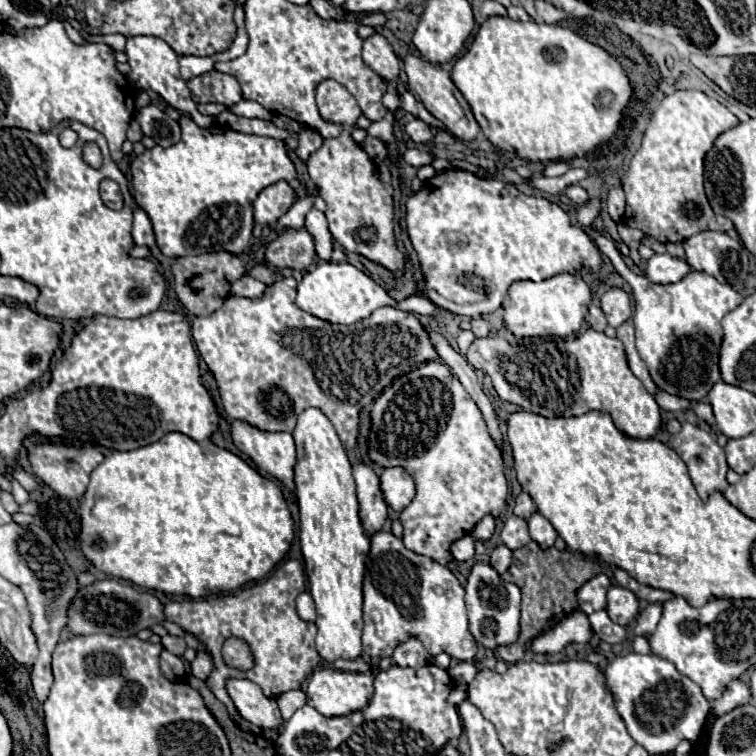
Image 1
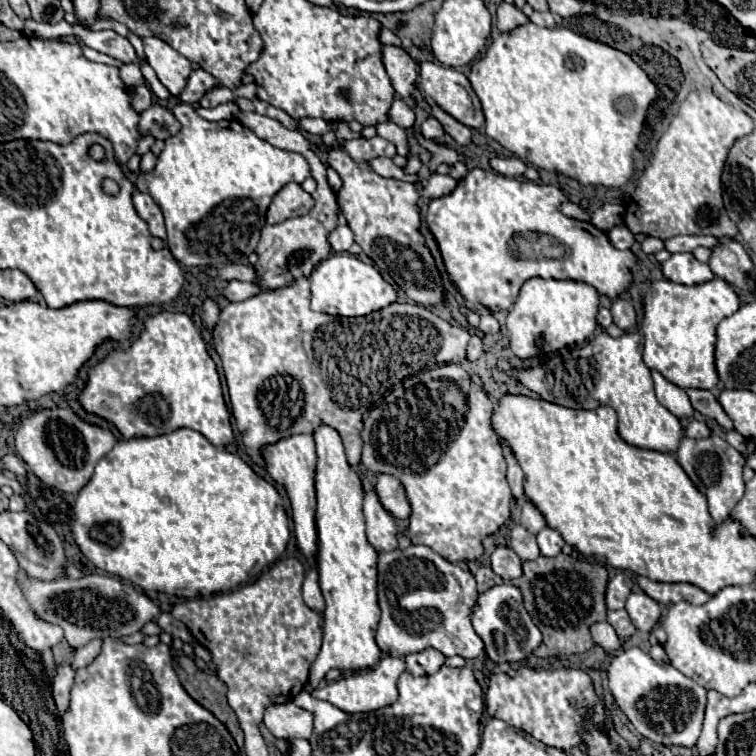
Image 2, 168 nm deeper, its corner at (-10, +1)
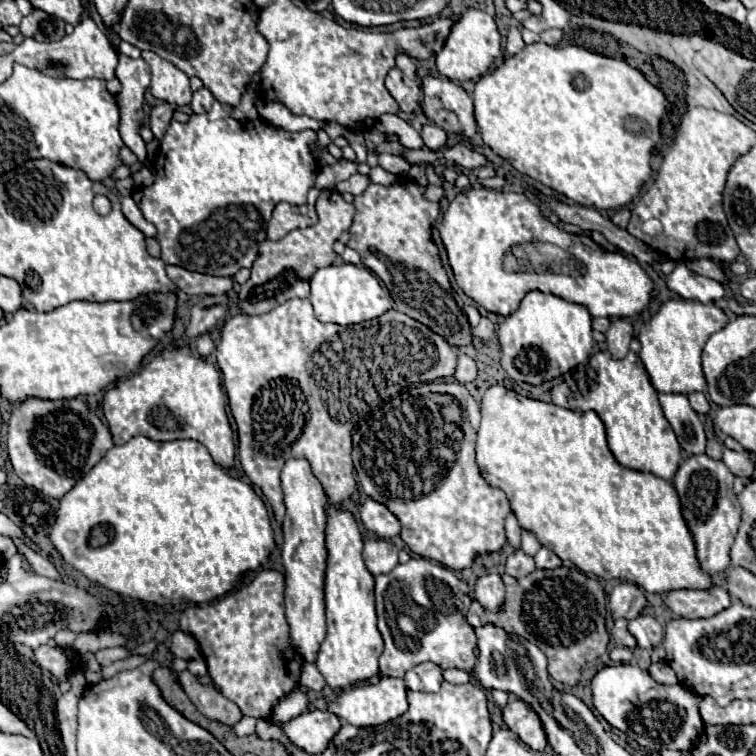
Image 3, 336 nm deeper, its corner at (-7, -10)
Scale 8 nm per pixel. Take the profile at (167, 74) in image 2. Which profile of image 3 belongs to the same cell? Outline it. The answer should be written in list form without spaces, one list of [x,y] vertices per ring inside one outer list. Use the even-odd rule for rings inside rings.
[[[141,52],[141,58],[151,66],[151,94],[157,100],[185,106],[191,102],[189,76],[181,72],[169,60],[163,60],[155,52]]]

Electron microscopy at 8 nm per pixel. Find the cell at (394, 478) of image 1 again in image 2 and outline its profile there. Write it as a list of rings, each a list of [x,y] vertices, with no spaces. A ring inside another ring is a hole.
[[[380,475],[378,483],[374,485],[374,491],[378,493],[378,499],[382,501],[382,507],[394,517],[394,519],[406,519],[410,515],[410,505],[404,495],[402,483],[392,475]]]

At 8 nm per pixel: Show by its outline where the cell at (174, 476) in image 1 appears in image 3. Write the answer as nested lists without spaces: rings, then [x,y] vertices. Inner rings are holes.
[[[135,436],[123,446],[113,446],[103,460],[87,474],[79,484],[63,496],[63,502],[59,502],[59,516],[51,528],[51,542],[63,556],[67,564],[83,572],[91,582],[97,582],[117,594],[143,600],[143,602],[153,602],[153,604],[167,604],[167,602],[213,602],[233,588],[239,586],[241,576],[253,570],[259,570],[275,550],[275,534],[271,528],[271,518],[265,508],[265,502],[257,496],[257,492],[251,488],[251,484],[241,482],[239,478],[229,476],[221,466],[217,466],[207,452],[207,448],[195,440],[173,440],[173,442],[155,442],[145,436]]]

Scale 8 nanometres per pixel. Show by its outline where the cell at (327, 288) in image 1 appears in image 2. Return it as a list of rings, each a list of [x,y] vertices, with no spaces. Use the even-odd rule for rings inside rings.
[[[332,255],[314,267],[310,275],[312,309],[328,315],[362,317],[396,301],[396,291],[382,279],[374,265],[362,263],[354,255]]]

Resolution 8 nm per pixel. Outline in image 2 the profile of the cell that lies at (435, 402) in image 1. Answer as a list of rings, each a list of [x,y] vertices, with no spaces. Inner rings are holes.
[[[450,363],[404,379],[400,389],[392,389],[378,407],[368,411],[360,433],[364,467],[372,473],[396,475],[404,485],[412,509],[408,527],[412,543],[428,545],[450,563],[478,559],[484,553],[482,541],[510,517],[512,493],[506,481],[506,459],[490,425],[492,409],[486,391],[460,365]]]

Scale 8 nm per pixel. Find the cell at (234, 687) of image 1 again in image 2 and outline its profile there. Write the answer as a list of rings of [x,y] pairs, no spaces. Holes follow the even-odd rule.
[[[282,703],[282,705],[270,705],[266,709],[266,727],[280,739],[310,739],[312,727],[314,727],[314,717],[310,711],[300,709],[298,705]]]

